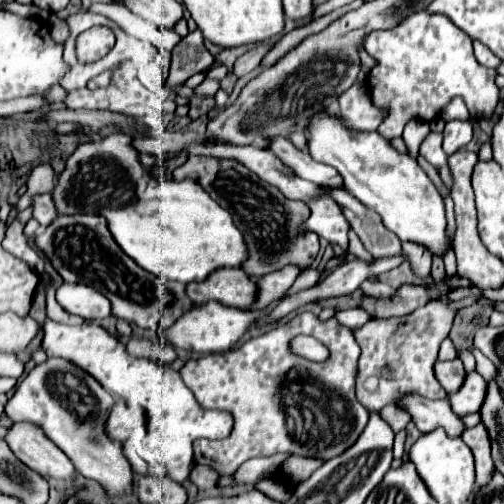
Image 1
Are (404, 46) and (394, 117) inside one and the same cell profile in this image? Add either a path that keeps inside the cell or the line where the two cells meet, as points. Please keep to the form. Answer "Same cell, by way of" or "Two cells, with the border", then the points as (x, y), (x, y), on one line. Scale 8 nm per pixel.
Same cell, by way of (413, 74)

